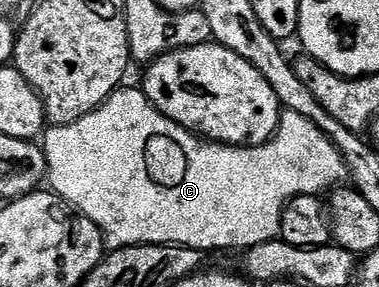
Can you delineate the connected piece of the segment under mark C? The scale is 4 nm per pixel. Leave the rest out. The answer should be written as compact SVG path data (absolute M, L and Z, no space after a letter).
M129 87L118 88L117 91L109 95L107 102L103 102L103 106L99 106L91 114L70 124L50 127L43 136L48 187L57 195L62 196L71 207L87 218L91 218L91 222L95 222L95 226L101 228L103 238L110 249L130 248L140 244L178 244L184 248L196 248L202 254L217 252L220 248L248 250L280 237L281 217L285 215L285 206L290 200L297 196L321 196L338 187L346 179L345 159L339 154L337 147L329 141L328 134L319 130L319 126L315 126L315 122L303 118L303 114L295 114L288 110L282 111L281 121L277 123L277 133L267 143L254 148L233 148L229 144L214 144L204 138L198 139L183 126L168 120L145 97L145 93L140 87Z

